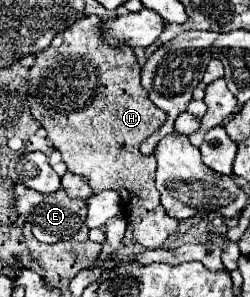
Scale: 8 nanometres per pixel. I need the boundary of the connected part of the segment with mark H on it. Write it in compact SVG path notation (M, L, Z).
M83 16L79 18L79 22L75 22L75 26L63 32L63 44L59 48L49 46L45 52L37 54L37 62L29 70L31 110L41 110L39 114L35 114L35 118L45 124L43 128L47 130L47 138L63 154L63 162L67 164L67 168L75 174L85 176L93 194L99 194L107 188L115 190L125 202L123 216L133 228L137 242L145 248L161 248L183 220L171 218L163 210L159 190L155 188L155 154L141 154L139 146L145 138L149 138L165 124L167 112L153 106L147 98L147 90L143 90L143 86L139 84L141 66L133 54L133 48L127 44L109 46L103 40L101 24L103 22L99 16Z

